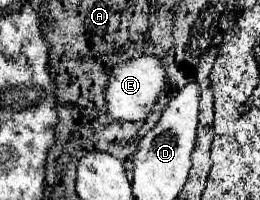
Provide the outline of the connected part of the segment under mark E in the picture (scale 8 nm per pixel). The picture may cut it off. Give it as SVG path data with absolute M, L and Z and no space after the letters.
M141 56L135 60L121 62L119 66L111 68L109 82L105 88L105 102L107 102L107 112L115 120L143 120L151 108L155 106L159 92L165 88L165 70L159 64L157 56Z

